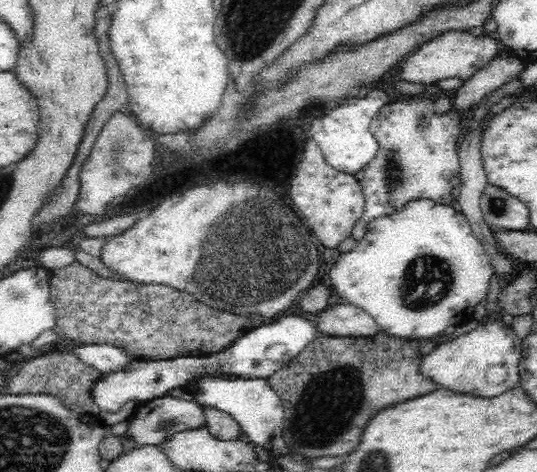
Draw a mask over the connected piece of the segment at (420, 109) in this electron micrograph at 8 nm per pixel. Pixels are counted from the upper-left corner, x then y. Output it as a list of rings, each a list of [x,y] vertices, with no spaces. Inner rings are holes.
[[[423,96],[411,97],[405,101],[391,100],[373,116],[370,131],[377,140],[378,149],[375,157],[363,167],[365,177],[359,181],[364,197],[364,212],[353,228],[352,236],[355,239],[359,240],[366,234],[368,225],[374,219],[397,212],[414,199],[432,199],[446,206],[455,205],[451,191],[460,183],[458,143],[465,133],[464,121],[460,118],[460,112],[453,108],[438,114],[434,110],[434,103]]]

